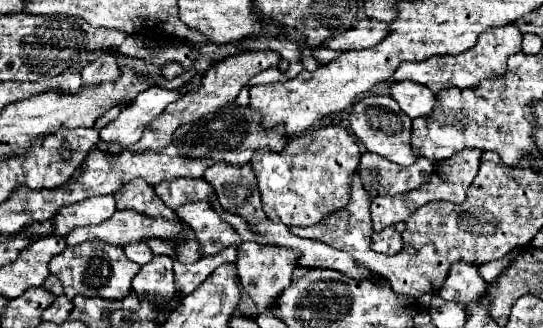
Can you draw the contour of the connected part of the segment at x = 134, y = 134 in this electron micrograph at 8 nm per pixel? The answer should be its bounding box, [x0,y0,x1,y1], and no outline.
[101,86,185,148]

